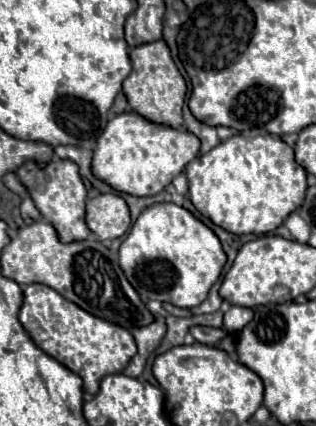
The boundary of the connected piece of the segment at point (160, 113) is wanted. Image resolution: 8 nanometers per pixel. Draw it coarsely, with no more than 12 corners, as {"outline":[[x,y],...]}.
{"outline":[[167,43],[129,51],[131,109],[179,129],[187,83]]}

